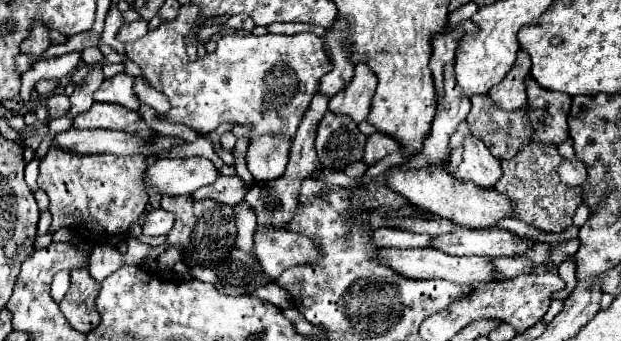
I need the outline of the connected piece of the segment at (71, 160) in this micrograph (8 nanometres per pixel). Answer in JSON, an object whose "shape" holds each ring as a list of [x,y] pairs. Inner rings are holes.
{"shape":[[[51,147],[49,153],[41,159],[39,165],[39,187],[49,195],[49,211],[53,215],[51,223],[51,233],[69,227],[73,231],[93,231],[95,237],[87,237],[95,243],[109,243],[117,247],[125,233],[129,231],[131,223],[145,211],[145,205],[149,197],[143,191],[143,173],[147,169],[147,161],[143,155],[127,155],[127,157],[115,157],[115,155],[77,155],[77,153],[67,153],[57,147]]]}

